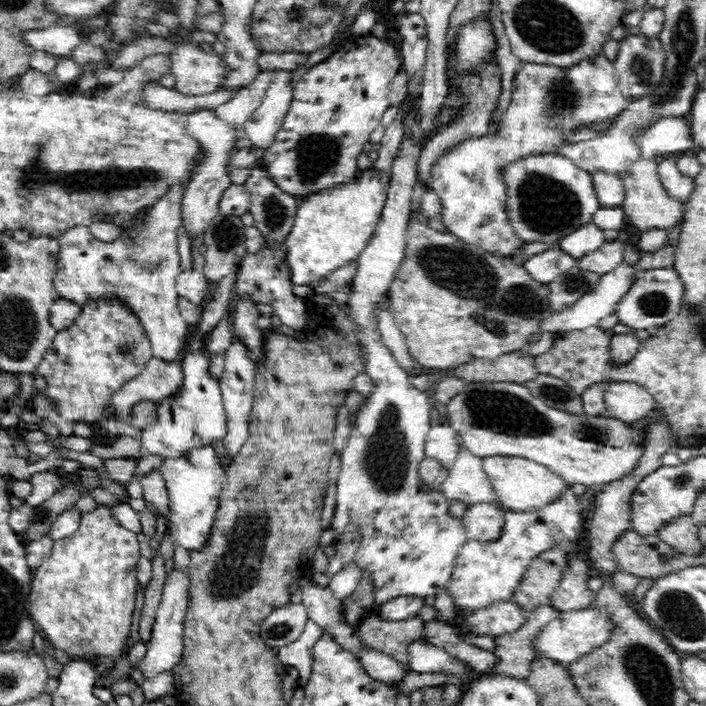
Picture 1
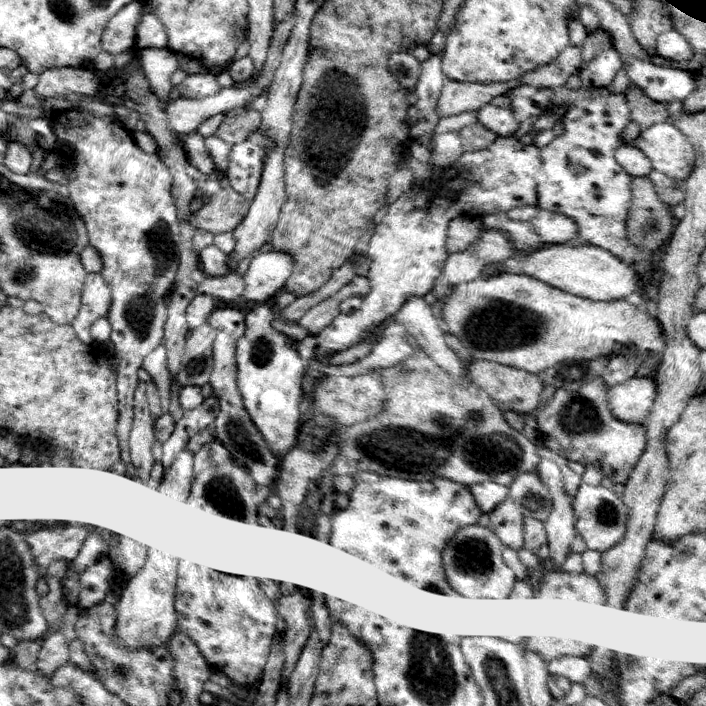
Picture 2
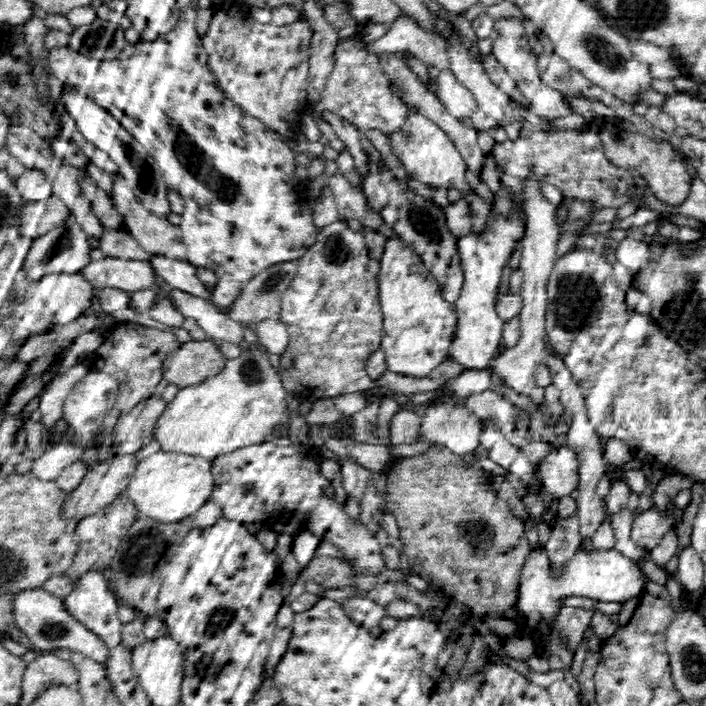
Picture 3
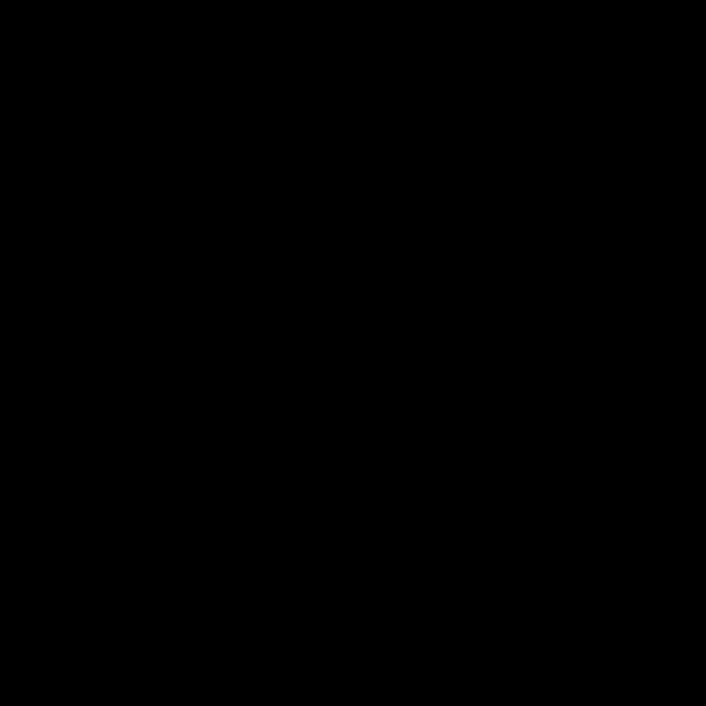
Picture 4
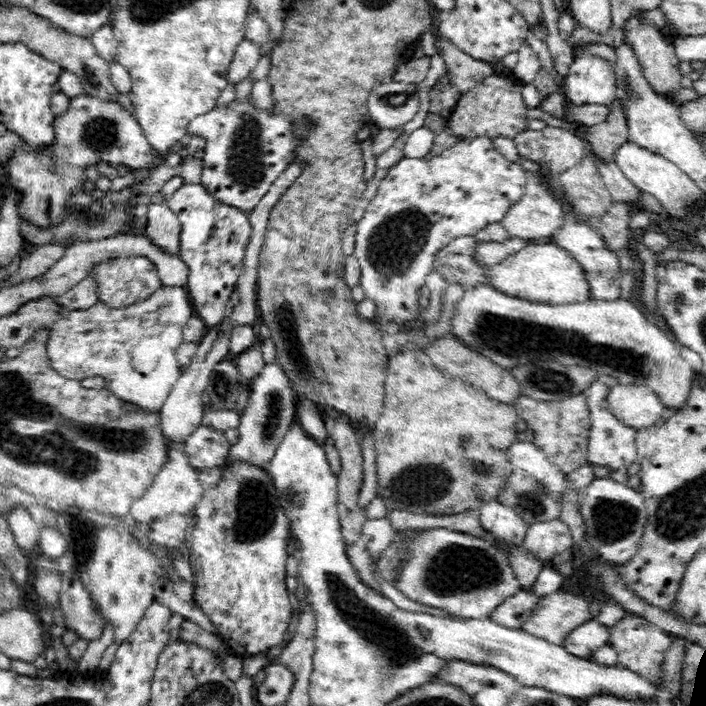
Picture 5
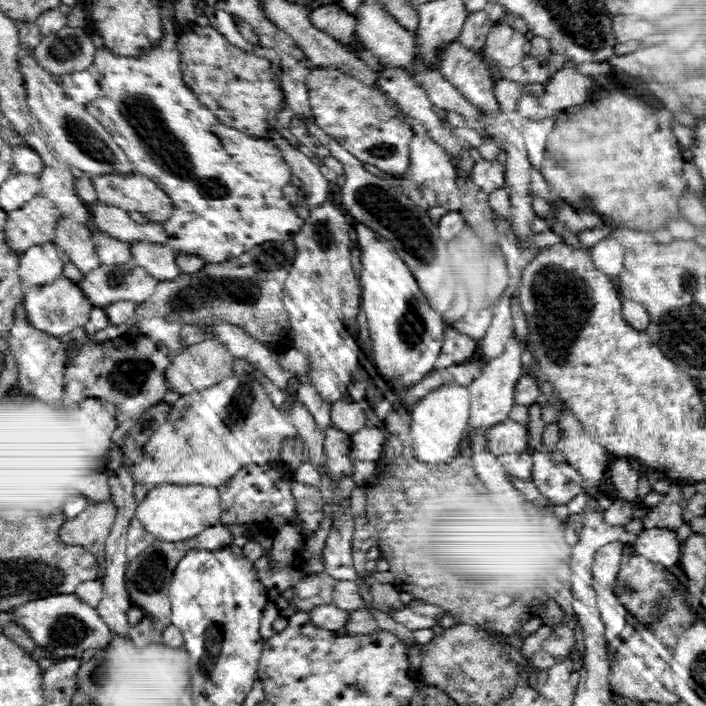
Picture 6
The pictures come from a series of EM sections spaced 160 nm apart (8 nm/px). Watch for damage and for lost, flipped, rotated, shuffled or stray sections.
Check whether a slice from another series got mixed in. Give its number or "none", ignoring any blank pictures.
none

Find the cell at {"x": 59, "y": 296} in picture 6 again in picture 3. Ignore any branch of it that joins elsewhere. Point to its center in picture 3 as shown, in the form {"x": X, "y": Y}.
{"x": 55, "y": 301}

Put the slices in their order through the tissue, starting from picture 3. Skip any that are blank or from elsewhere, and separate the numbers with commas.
3, 6, 2, 1, 5

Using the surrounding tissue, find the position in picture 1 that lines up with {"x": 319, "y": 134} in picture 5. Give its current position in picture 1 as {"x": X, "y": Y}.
{"x": 247, "y": 570}

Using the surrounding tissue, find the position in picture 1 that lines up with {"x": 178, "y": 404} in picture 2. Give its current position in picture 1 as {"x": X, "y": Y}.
{"x": 230, "y": 192}

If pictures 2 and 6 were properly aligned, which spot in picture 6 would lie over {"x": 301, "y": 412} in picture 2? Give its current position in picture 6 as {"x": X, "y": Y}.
{"x": 349, "y": 256}

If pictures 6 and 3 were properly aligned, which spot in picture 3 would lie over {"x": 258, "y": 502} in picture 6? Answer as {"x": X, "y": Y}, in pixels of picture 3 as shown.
{"x": 263, "y": 481}

